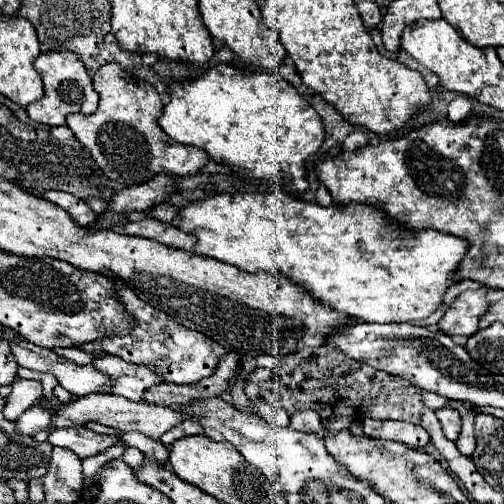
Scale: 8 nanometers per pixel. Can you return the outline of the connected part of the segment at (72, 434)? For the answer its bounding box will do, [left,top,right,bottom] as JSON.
[49,427,115,459]

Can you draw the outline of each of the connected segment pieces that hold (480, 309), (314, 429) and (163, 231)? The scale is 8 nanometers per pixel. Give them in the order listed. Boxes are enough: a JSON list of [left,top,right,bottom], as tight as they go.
[[439,287,489,337],[291,409,321,433],[125,217,195,251]]

